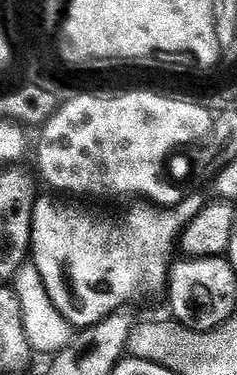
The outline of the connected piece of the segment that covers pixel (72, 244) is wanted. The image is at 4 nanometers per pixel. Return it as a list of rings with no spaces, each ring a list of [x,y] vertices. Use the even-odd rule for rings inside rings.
[[[36,198],[35,216],[31,222],[31,249],[33,266],[39,270],[45,289],[53,305],[77,329],[94,327],[102,319],[116,314],[138,295],[151,295],[168,286],[171,250],[177,247],[181,234],[181,219],[174,210],[151,201],[140,207],[131,207],[124,215],[94,215],[83,207],[62,203],[59,199]]]

